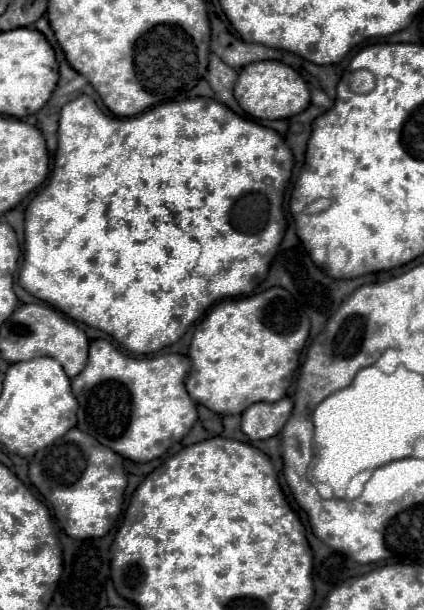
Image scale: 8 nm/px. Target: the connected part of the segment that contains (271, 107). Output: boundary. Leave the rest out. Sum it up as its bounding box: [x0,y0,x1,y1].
[235,60,309,120]

